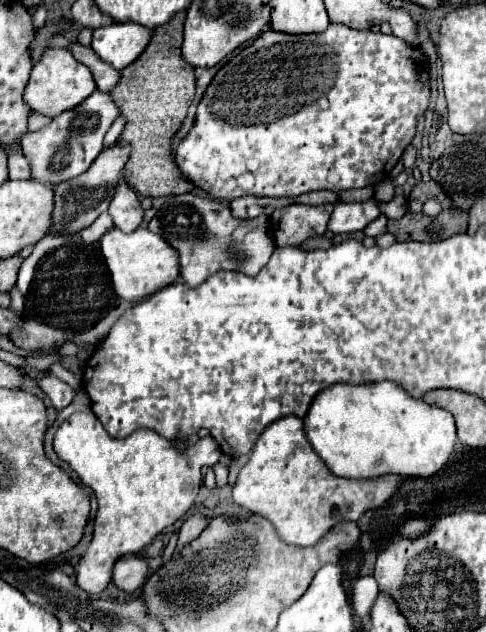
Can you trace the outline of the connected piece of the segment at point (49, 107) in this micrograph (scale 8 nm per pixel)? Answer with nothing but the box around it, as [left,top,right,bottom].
[24,48,96,116]

